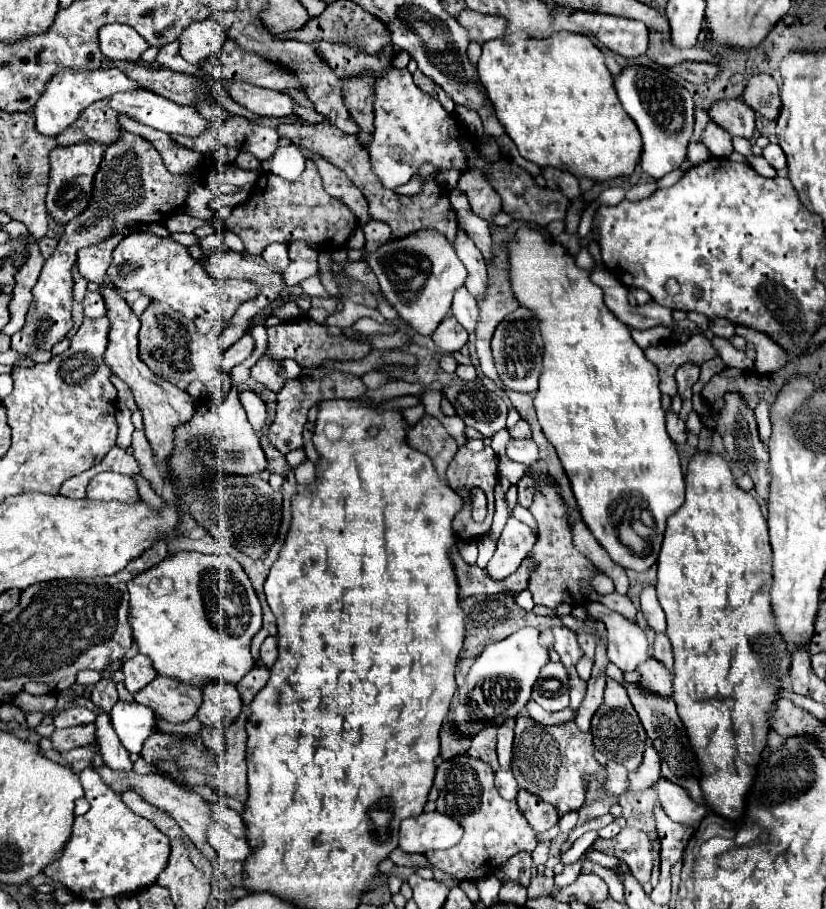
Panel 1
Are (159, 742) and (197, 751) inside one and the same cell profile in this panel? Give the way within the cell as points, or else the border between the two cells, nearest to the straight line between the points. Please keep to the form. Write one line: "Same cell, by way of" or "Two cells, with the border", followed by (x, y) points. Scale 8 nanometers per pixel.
Same cell, by way of (178, 745)

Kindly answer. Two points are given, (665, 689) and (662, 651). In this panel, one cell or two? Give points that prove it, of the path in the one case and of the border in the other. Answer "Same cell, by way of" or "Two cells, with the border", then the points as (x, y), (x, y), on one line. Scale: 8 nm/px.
Two cells, with the border (651, 656), (654, 659), (656, 659), (656, 661), (662, 663), (662, 665), (665, 665), (666, 669), (672, 674)

